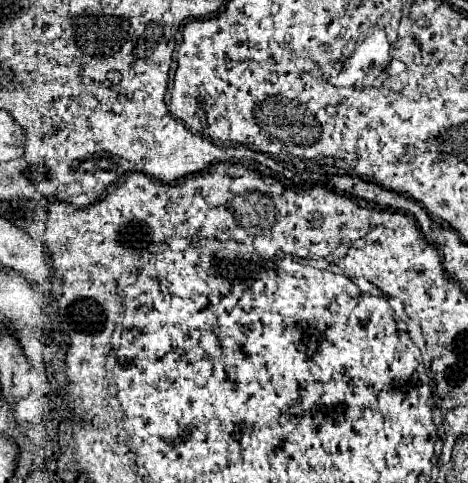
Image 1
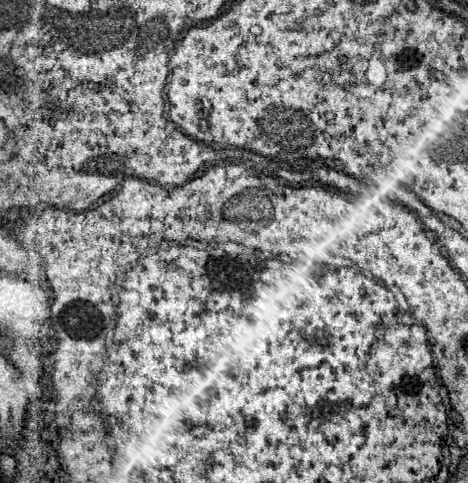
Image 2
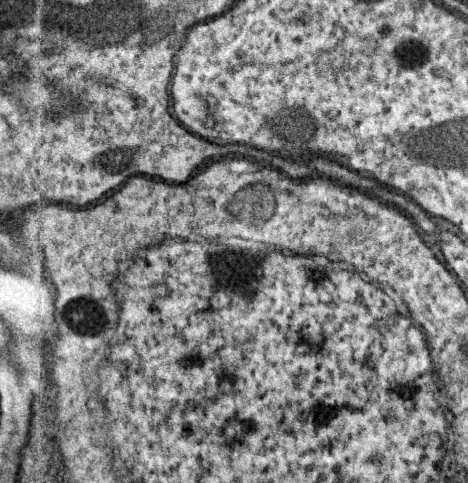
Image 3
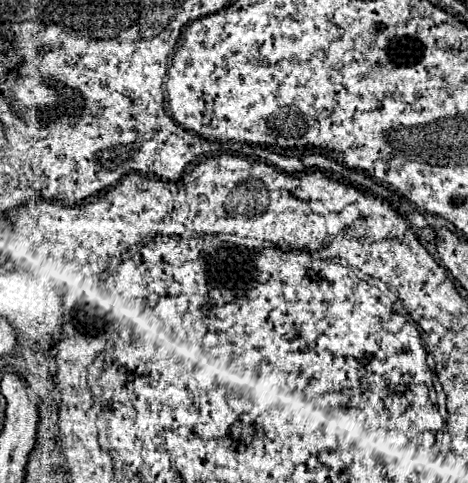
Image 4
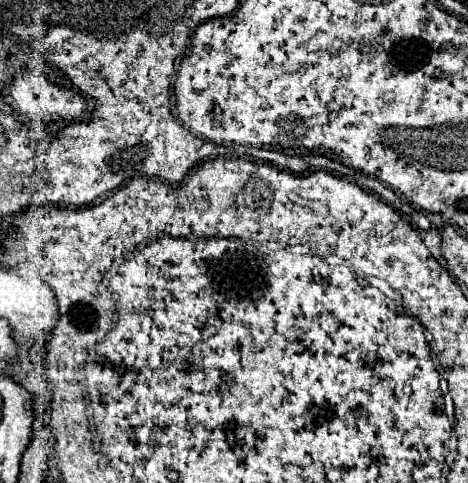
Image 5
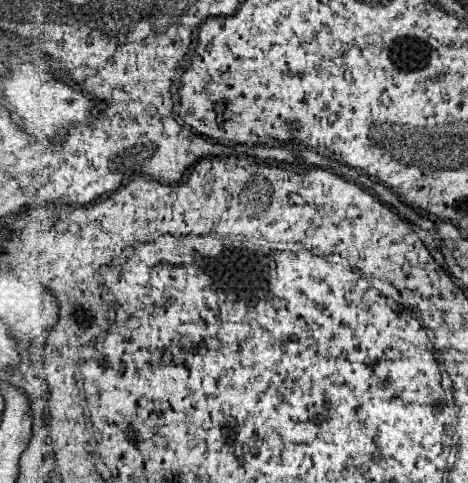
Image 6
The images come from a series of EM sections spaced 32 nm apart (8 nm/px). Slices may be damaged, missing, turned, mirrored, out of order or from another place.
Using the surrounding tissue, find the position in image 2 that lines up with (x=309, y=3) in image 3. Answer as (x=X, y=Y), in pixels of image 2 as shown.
(x=306, y=7)

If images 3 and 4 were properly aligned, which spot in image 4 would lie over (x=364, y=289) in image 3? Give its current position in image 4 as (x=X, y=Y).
(x=358, y=286)

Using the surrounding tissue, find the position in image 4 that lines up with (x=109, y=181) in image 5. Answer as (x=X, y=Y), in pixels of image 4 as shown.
(x=103, y=178)

